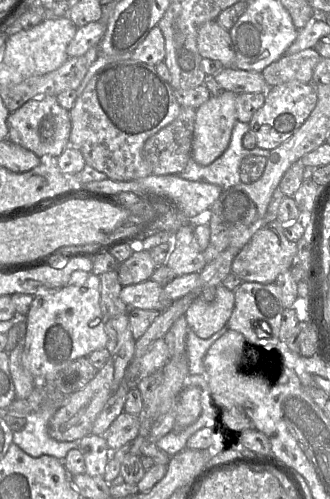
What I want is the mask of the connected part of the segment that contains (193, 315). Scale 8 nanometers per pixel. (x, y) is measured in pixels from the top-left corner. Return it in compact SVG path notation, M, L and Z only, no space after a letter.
M219 285L212 300L196 299L186 310L188 328L198 337L208 339L226 326L234 309L234 292Z

